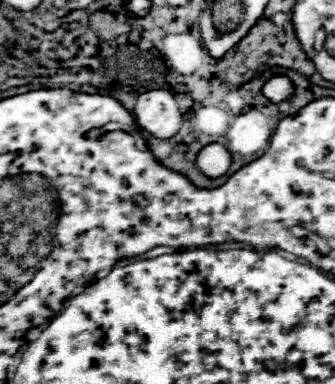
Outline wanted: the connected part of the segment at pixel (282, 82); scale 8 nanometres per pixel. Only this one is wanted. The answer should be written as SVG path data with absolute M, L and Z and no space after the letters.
M274 76L264 84L264 96L272 102L282 102L292 96L292 84L286 76Z

